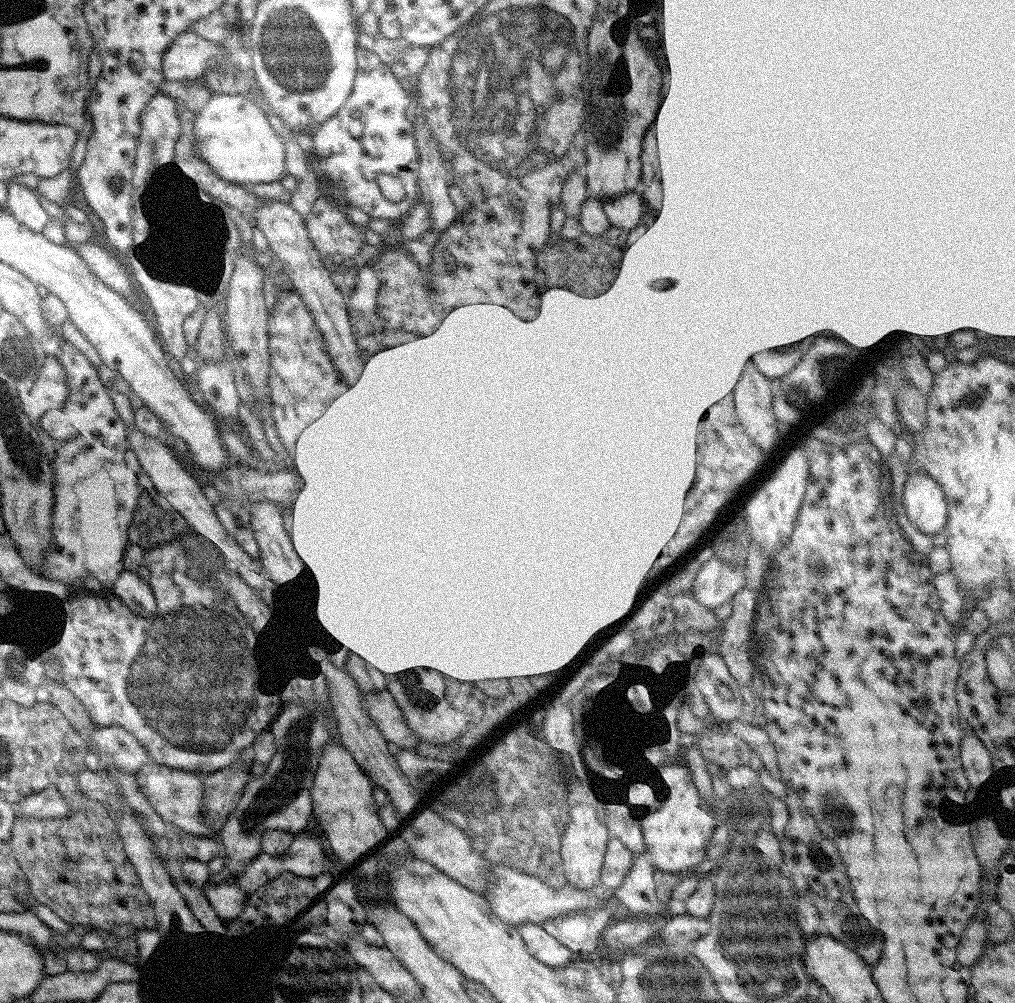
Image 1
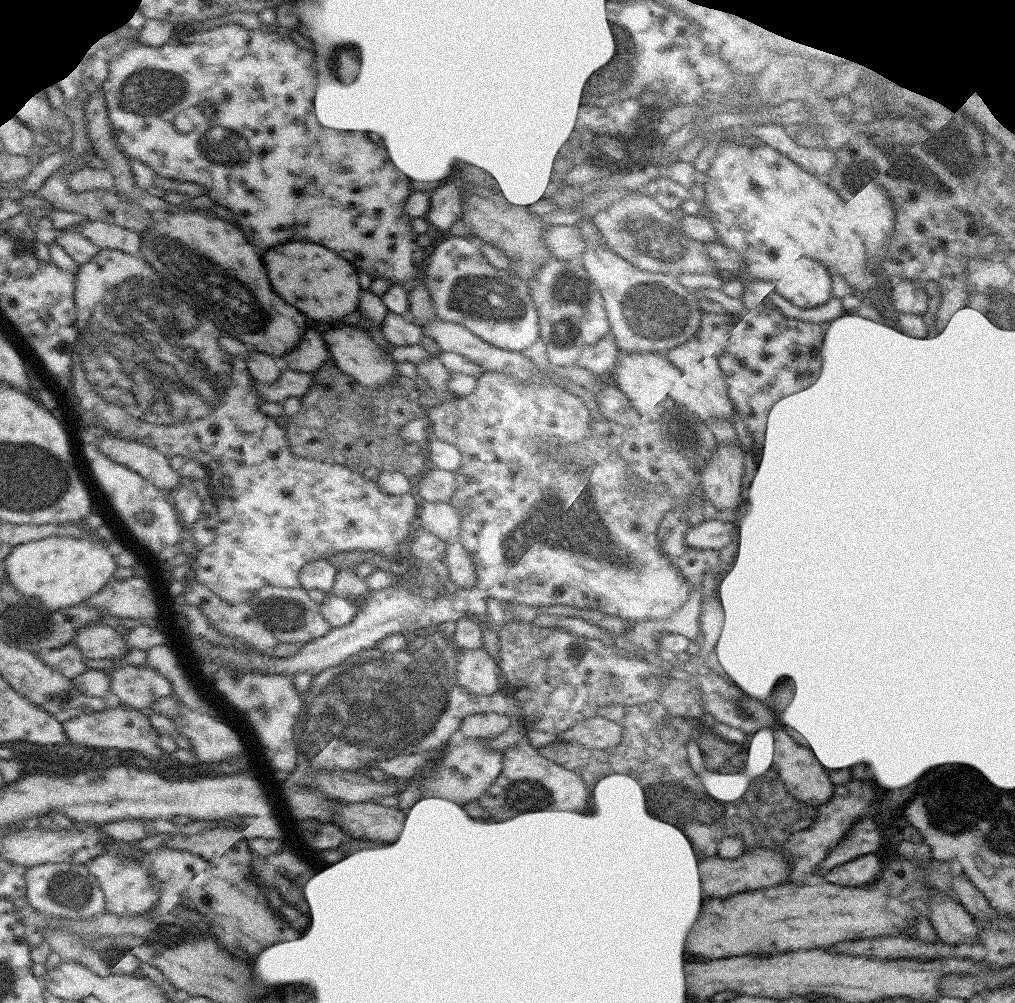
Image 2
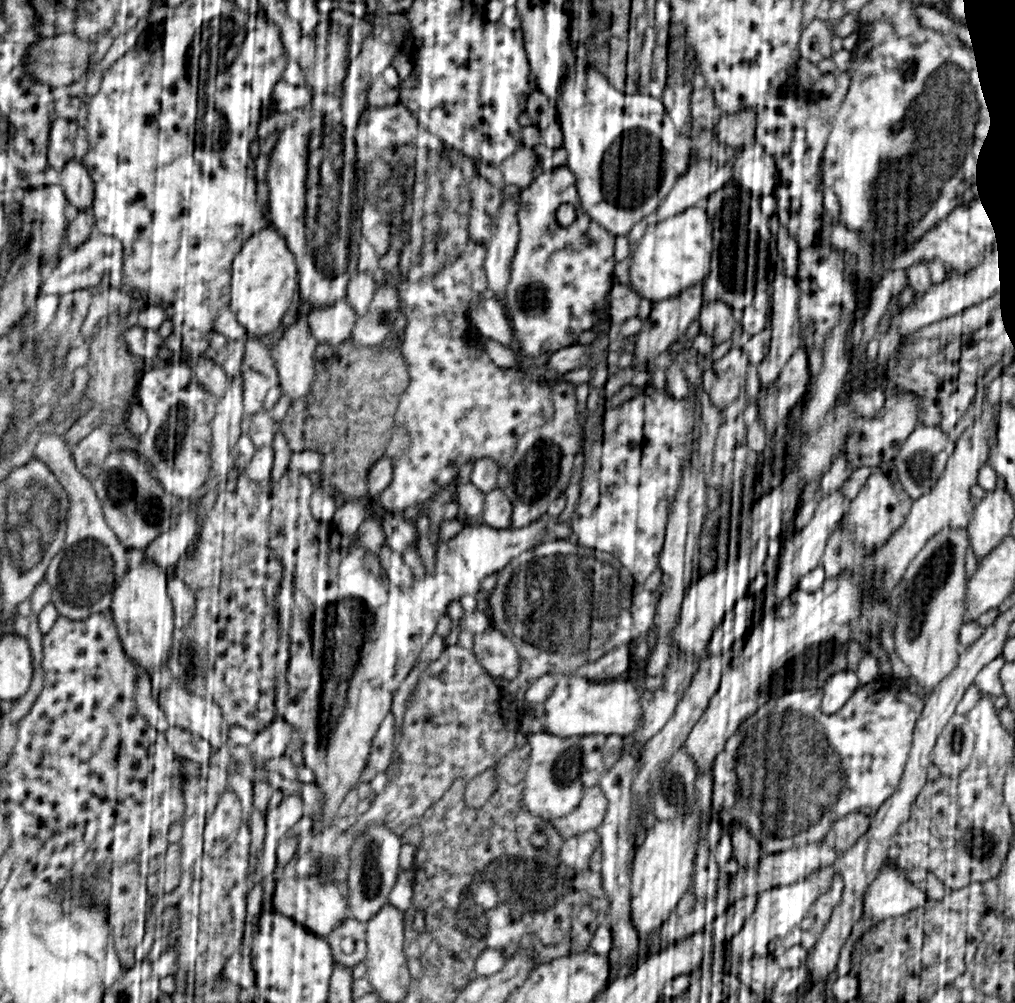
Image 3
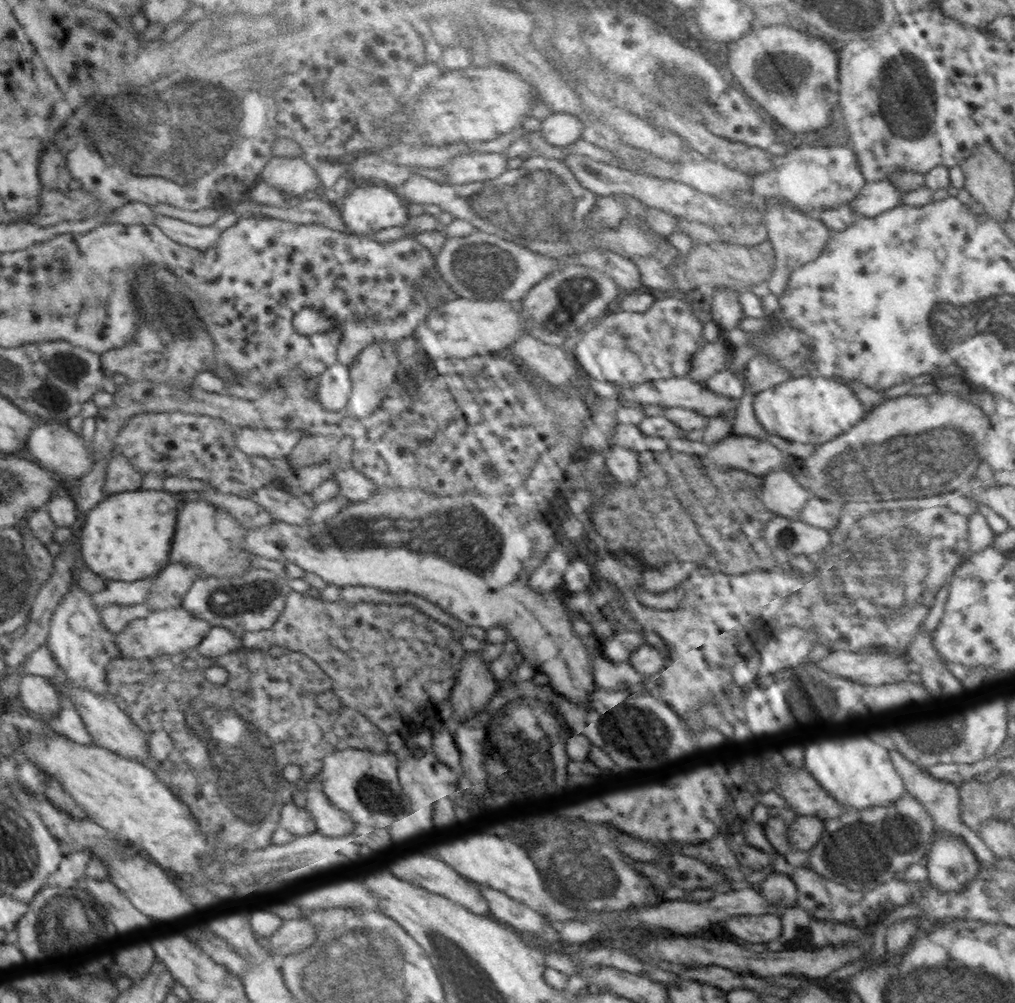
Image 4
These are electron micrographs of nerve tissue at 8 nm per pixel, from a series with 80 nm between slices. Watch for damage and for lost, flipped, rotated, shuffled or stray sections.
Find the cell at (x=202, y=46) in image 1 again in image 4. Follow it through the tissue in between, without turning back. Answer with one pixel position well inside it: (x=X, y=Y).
(x=950, y=862)

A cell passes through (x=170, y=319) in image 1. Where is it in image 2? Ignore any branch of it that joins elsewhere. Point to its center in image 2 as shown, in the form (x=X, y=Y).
(x=117, y=728)

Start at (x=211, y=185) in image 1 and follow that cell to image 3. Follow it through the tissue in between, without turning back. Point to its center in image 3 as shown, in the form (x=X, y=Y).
(x=744, y=259)

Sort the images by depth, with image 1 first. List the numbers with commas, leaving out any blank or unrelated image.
1, 2, 3, 4

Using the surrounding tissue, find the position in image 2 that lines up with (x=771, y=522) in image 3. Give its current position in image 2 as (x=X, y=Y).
(x=216, y=802)

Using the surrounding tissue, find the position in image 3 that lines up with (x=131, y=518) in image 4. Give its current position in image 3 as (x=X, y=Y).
(x=275, y=959)

